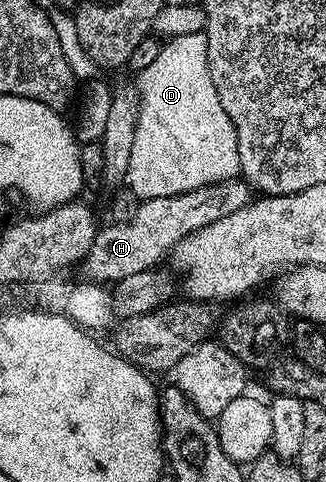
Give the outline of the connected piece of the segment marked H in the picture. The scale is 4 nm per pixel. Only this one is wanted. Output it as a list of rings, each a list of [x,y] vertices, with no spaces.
[[[243,179],[224,180],[221,184],[207,184],[198,190],[183,192],[177,196],[167,196],[166,198],[150,198],[149,200],[140,200],[136,206],[136,212],[129,220],[111,222],[97,231],[96,237],[92,240],[90,250],[84,253],[82,269],[84,268],[83,279],[88,282],[115,282],[130,278],[130,274],[146,272],[157,267],[160,259],[167,257],[182,238],[242,210],[250,202],[250,188]]]

